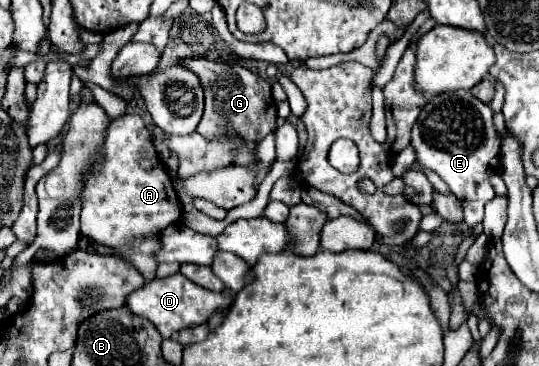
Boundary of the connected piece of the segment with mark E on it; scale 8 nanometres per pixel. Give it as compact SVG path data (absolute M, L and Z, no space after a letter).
M446 91L434 95L422 109L412 129L412 147L416 161L438 173L450 191L460 199L464 223L474 227L484 217L484 205L494 197L490 175L500 165L500 141L492 125L492 111L470 91Z

